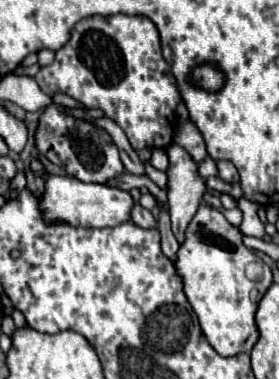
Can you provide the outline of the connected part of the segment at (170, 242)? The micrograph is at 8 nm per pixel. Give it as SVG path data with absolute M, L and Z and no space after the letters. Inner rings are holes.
M161 207L161 217L159 217L159 233L161 233L161 251L167 259L175 261L177 257L177 251L179 251L179 243L171 231L171 223L169 223L169 215L167 211Z

